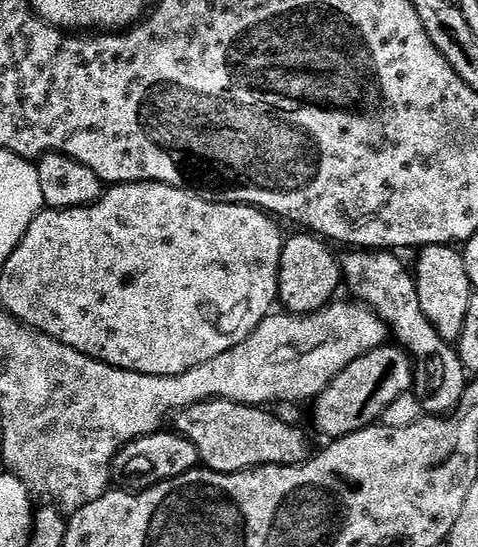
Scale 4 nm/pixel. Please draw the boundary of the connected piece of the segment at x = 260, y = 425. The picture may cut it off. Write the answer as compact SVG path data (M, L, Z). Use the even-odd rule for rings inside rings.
M212 397L174 414L173 429L197 447L200 462L214 473L243 473L262 465L304 465L311 460L313 448L310 439L297 426L274 417L271 412L267 407Z

